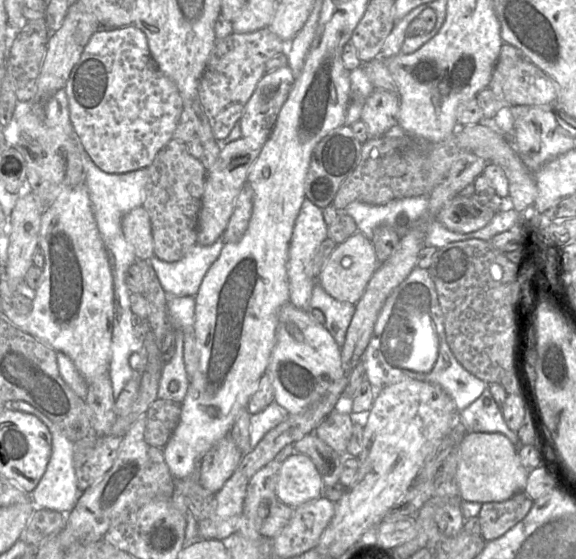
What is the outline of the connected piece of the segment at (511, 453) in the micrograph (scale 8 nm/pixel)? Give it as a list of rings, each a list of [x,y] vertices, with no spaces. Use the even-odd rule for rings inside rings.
[[[467,433],[457,453],[457,485],[461,499],[470,502],[501,502],[524,491],[528,472],[523,467],[517,447],[501,433]]]

